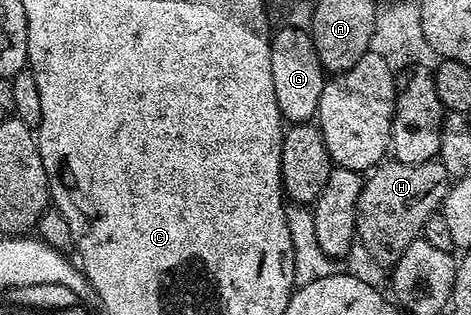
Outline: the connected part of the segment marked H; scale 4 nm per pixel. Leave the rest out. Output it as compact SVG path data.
M385 160L375 167L365 177L362 196L358 196L356 209L356 236L359 245L380 266L391 268L397 260L410 248L410 244L421 237L425 220L431 214L437 213L444 205L444 198L450 187L450 176L444 165L438 160L423 162L422 164L402 164L395 160Z

